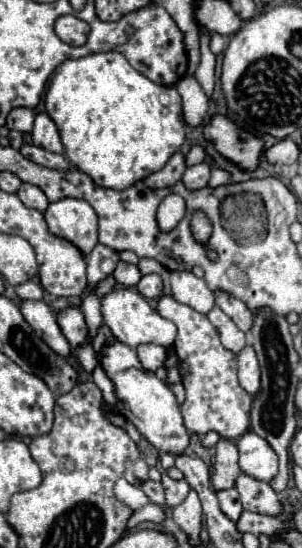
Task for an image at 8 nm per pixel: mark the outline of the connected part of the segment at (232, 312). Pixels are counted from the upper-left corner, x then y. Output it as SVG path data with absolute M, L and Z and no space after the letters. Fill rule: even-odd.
M221 291L215 293L215 301L233 319L233 323L241 331L247 333L253 327L253 313L247 309L247 305L243 301L239 301L239 299L235 299L235 297L227 295L227 293L221 293Z

